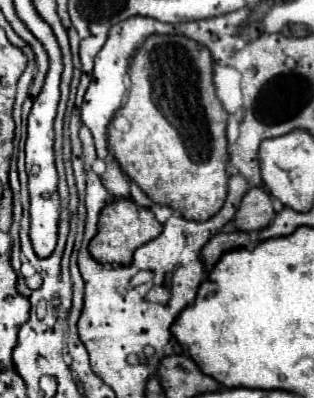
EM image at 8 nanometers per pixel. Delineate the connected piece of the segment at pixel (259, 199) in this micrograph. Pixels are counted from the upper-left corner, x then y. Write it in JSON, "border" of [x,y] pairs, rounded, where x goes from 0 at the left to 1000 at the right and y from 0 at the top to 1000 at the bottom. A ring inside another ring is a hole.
{"border":[[[796,472],[758,523],[745,558],[758,578],[796,583],[796,578],[847,573],[873,548],[873,538],[879,533],[866,523],[860,487],[841,472]]]}

